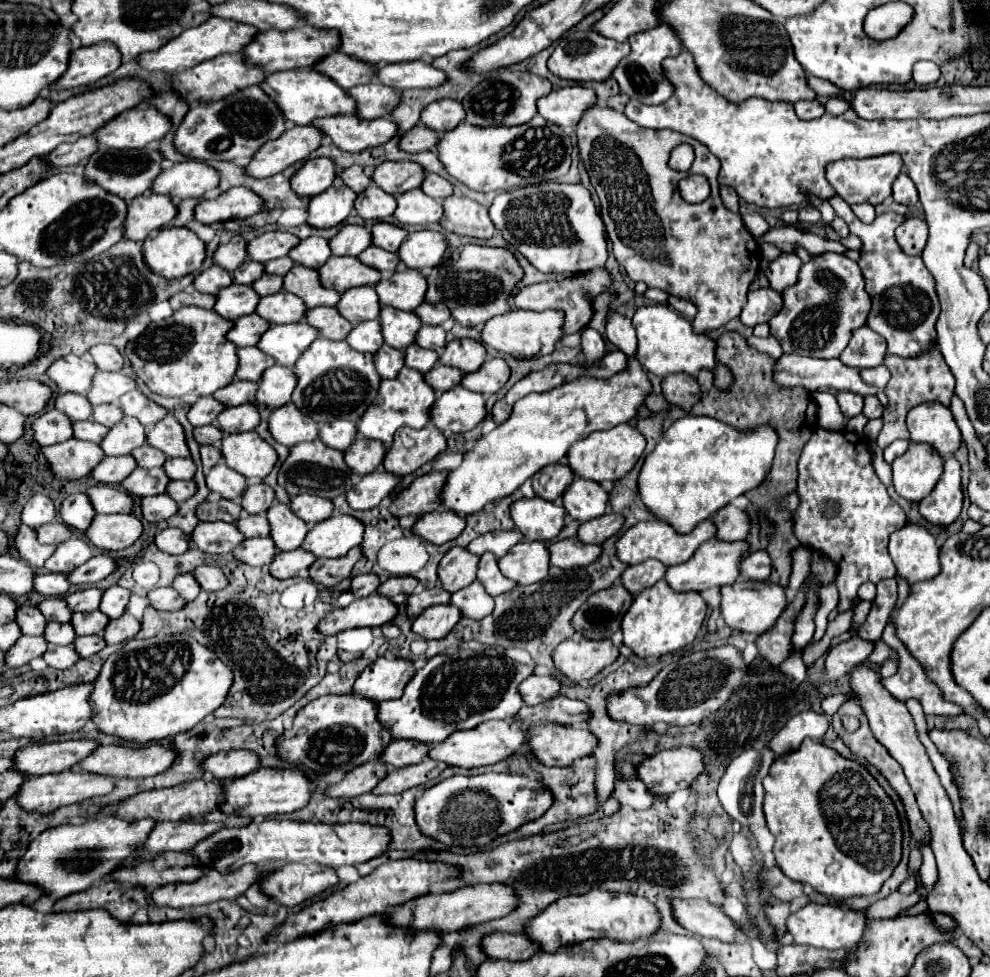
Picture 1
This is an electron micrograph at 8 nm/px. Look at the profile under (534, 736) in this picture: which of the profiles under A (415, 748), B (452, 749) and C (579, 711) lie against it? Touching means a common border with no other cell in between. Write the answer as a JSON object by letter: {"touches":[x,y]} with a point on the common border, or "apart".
{"A":"apart","B":{"touches":[526,734]},"C":{"touches":[559,724]}}

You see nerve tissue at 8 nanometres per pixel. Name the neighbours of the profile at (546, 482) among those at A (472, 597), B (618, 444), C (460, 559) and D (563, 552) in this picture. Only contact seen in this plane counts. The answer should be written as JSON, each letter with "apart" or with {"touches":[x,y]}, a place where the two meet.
{"A":"apart","B":{"touches":[571,468]},"C":"apart","D":"apart"}

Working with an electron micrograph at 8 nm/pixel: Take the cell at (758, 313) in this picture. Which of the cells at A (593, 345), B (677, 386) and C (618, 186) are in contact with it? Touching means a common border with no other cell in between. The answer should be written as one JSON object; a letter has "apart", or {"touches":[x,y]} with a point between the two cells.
{"A":"apart","B":"apart","C":{"touches":[744,304]}}

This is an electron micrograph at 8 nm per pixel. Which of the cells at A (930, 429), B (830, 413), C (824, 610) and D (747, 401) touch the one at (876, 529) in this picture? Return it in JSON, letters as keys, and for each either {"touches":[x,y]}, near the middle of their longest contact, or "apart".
{"A":"apart","B":{"touches":[829,429]},"C":{"touches":[838,594]},"D":{"touches":[799,458]}}

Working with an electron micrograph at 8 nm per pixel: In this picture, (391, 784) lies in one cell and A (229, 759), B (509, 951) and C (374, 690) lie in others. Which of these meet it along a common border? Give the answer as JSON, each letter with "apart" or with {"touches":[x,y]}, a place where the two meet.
{"A":"apart","B":"apart","C":"apart"}

